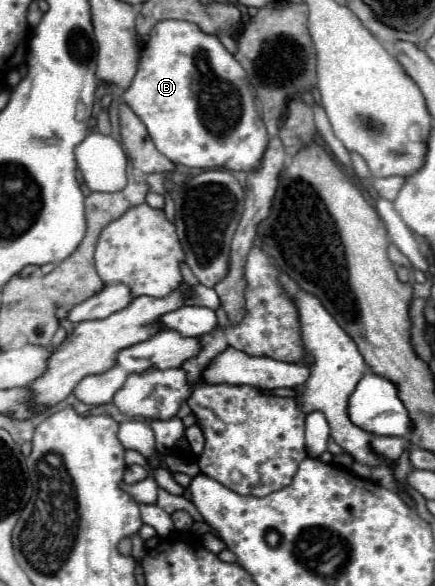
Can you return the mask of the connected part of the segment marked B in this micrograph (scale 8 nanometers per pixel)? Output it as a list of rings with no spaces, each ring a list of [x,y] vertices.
[[[167,19],[153,27],[151,39],[143,49],[139,71],[131,87],[123,91],[123,101],[145,123],[155,147],[177,165],[255,171],[255,167],[259,167],[259,159],[263,159],[263,151],[267,149],[265,123],[261,119],[255,91],[247,83],[247,73],[215,35],[199,31],[199,27],[189,21]]]

